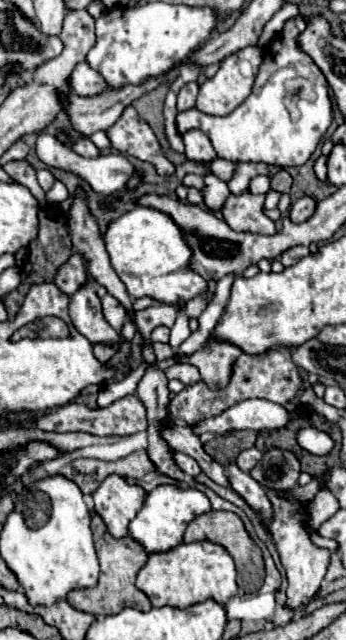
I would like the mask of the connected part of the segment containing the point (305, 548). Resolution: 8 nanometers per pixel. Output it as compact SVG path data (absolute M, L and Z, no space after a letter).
M268 491L268 497L274 503L274 523L270 523L270 533L276 543L276 549L280 553L282 567L286 571L288 589L286 589L286 605L290 609L298 609L306 605L318 591L320 581L326 575L328 563L330 563L330 551L320 549L310 541L310 535L306 531L306 505L302 503L290 503L286 499L280 499L274 491Z

